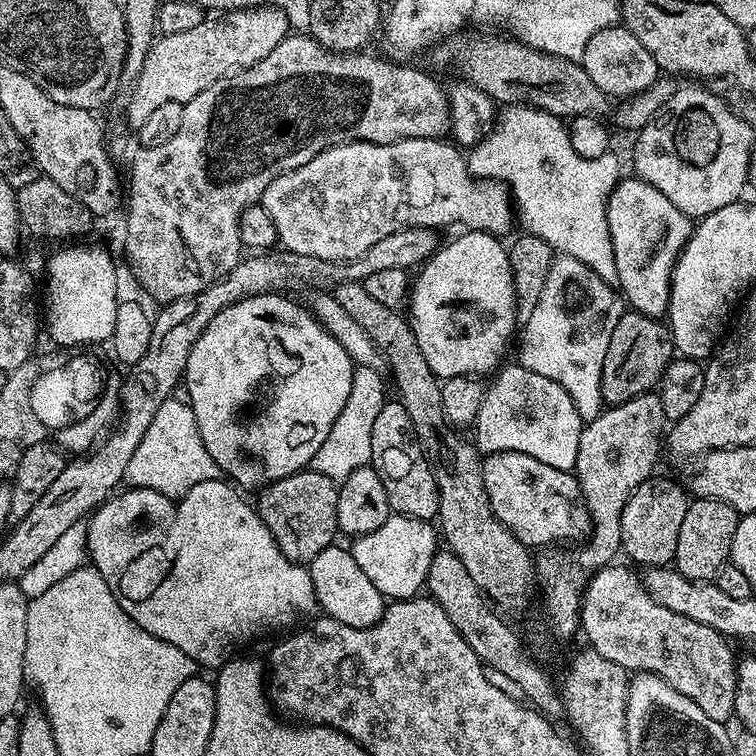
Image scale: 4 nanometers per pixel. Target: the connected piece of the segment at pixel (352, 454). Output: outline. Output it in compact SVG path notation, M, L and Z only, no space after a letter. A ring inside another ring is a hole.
M356 366L352 370L350 382L350 398L346 398L346 406L342 406L342 414L330 426L330 434L326 434L326 442L318 446L318 454L314 454L310 468L318 474L326 474L326 478L334 481L345 480L354 470L369 467L372 458L372 435L374 421L378 419L378 410L386 403L384 396L384 380L381 371L370 366Z

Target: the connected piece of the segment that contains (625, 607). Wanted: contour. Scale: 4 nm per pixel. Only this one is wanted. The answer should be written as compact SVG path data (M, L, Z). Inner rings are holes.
M613 562L592 573L588 587L584 589L584 601L580 603L580 628L588 639L587 643L604 658L610 658L610 662L618 662L618 666L662 677L678 690L678 694L686 694L690 702L695 702L708 717L714 718L714 722L727 725L728 719L731 721L736 715L738 660L732 657L732 648L728 645L731 643L718 630L702 626L702 622L694 622L694 618L674 614L674 610L662 606L662 602L648 593L643 579L628 568L623 568L620 562Z

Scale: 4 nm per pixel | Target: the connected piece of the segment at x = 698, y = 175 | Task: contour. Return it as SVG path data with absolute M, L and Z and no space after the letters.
M680 88L676 93L667 97L667 103L664 104L651 121L640 131L635 133L636 145L632 148L632 168L637 177L646 182L650 182L650 186L654 186L654 190L662 190L662 194L666 194L666 198L670 198L670 202L674 202L674 206L678 206L678 210L682 210L688 216L693 218L703 218L714 214L714 210L722 210L722 206L730 206L737 203L741 199L740 191L745 191L748 183L748 162L750 160L750 150L754 147L752 140L753 125L749 124L735 107L731 108L726 101L720 96L715 96L712 92L703 92L700 88Z

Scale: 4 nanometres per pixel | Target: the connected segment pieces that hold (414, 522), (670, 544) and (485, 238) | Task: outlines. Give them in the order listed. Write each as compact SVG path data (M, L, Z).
M392 514L386 522L382 522L382 526L378 526L378 530L355 537L351 541L350 551L354 562L362 566L366 578L378 586L384 597L393 601L410 600L423 589L420 587L436 556L436 540L438 544L437 529L429 521Z
M661 474L642 482L634 494L630 494L630 502L626 502L626 510L622 510L622 542L623 555L633 560L631 563L644 564L649 568L663 568L671 565L676 559L678 550L678 534L682 531L682 518L686 518L686 510L690 503L689 493L680 484L667 480Z
M464 230L461 233L445 248L444 245L437 247L432 259L419 265L410 284L410 299L406 304L414 338L418 338L418 346L422 346L422 354L430 370L441 381L455 376L480 378L485 375L483 372L495 373L508 352L508 343L511 340L513 343L518 332L514 282L510 274L507 247L502 243L501 237L492 236L489 232Z

